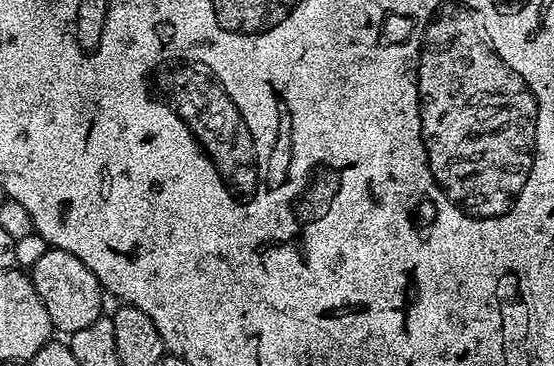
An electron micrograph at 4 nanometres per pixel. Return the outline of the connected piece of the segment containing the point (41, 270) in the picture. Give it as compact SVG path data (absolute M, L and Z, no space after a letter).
M49 249L45 257L37 260L37 265L29 268L29 274L45 309L49 309L51 326L56 332L64 331L64 336L77 333L77 329L85 329L85 325L93 325L104 314L103 287L93 277L93 273L73 253Z

